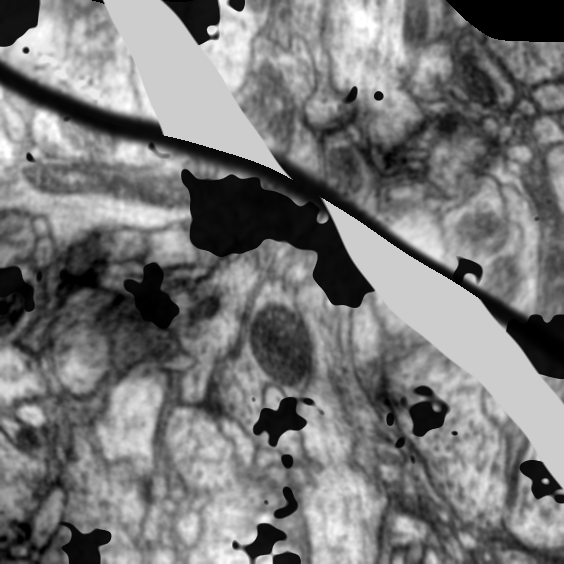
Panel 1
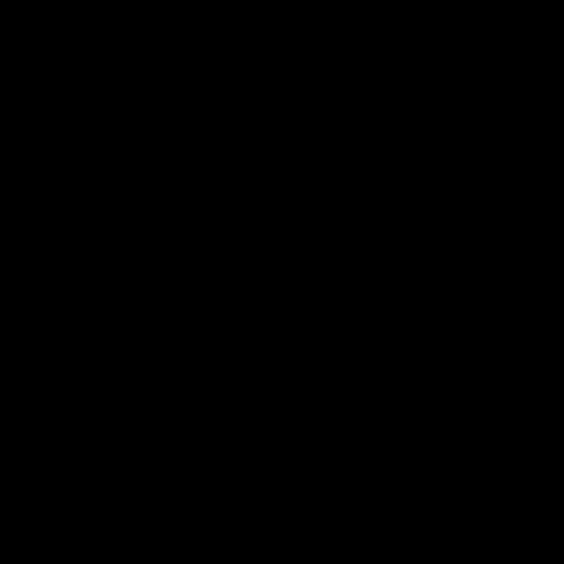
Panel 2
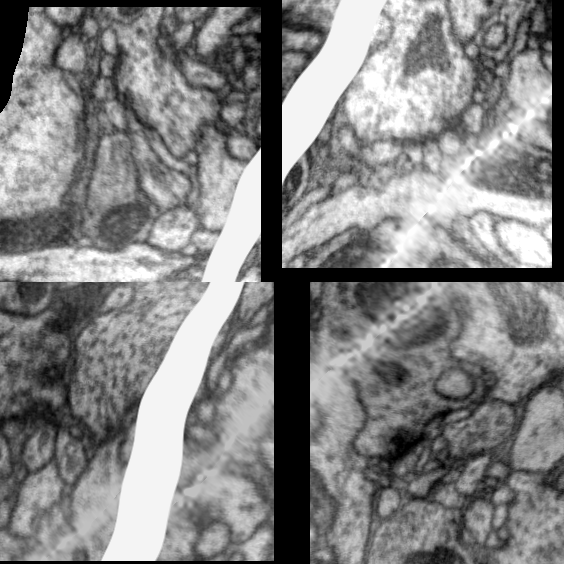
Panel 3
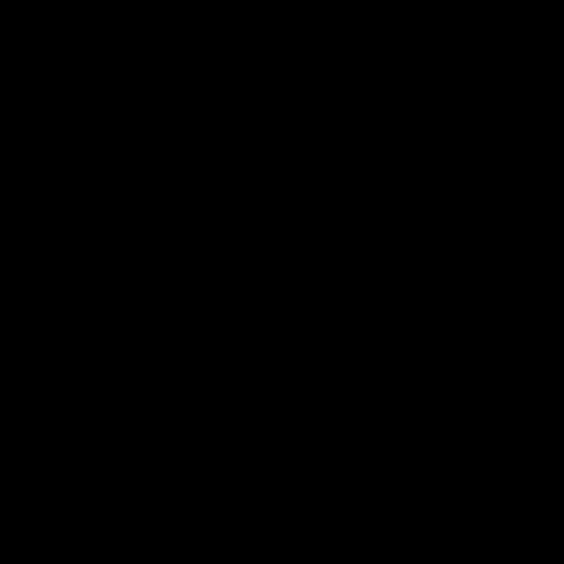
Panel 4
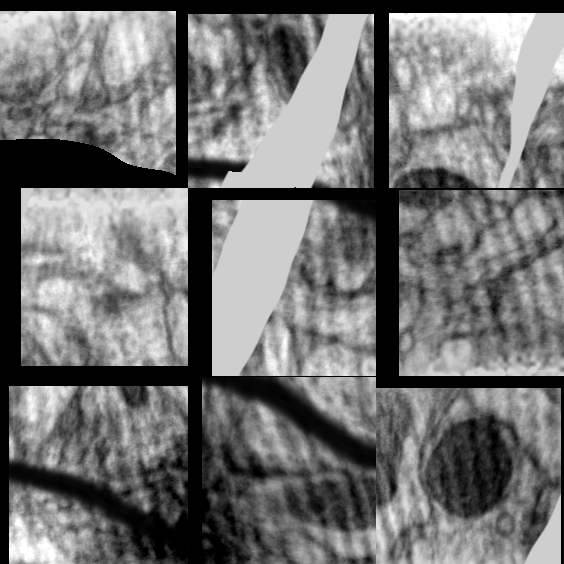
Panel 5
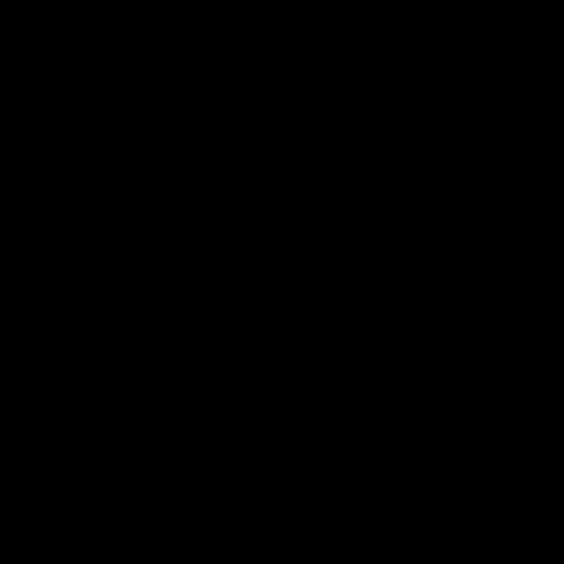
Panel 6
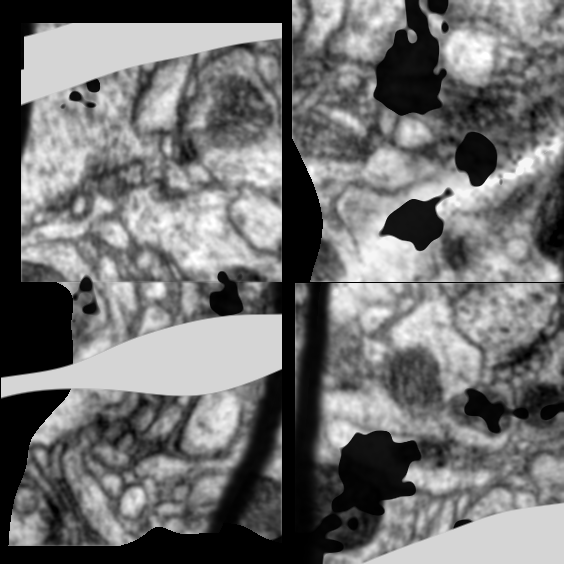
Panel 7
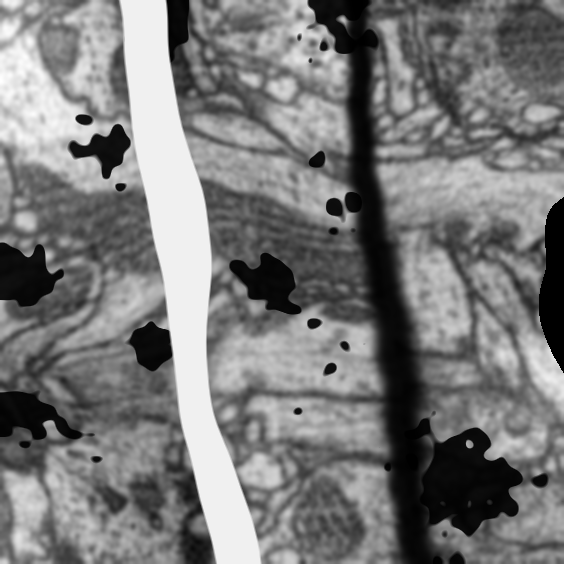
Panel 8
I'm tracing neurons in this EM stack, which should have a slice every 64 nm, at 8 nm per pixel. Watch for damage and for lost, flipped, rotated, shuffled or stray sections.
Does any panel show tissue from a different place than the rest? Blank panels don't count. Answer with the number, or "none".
8

